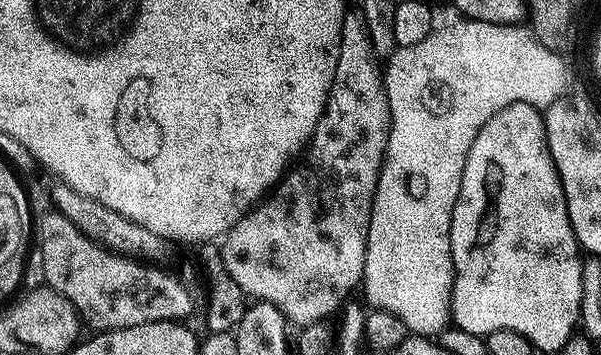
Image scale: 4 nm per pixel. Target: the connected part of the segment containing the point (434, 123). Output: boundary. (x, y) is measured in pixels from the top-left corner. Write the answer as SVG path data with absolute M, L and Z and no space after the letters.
M458 20L452 26L432 29L425 40L412 46L398 47L385 62L383 70L383 87L387 90L389 112L391 113L391 130L387 134L387 155L383 158L383 167L377 180L375 199L371 209L371 219L367 229L367 251L365 252L365 268L361 291L367 297L368 307L384 310L401 320L408 331L415 336L438 336L448 329L452 321L451 293L455 287L455 265L451 255L451 217L453 208L457 204L457 196L461 188L461 176L465 168L465 160L469 156L469 148L477 136L477 132L501 108L514 102L528 102L536 108L552 106L559 98L568 93L567 90L567 62L562 53L545 48L539 39L532 36L526 29L519 26L498 26L492 22L473 22Z

